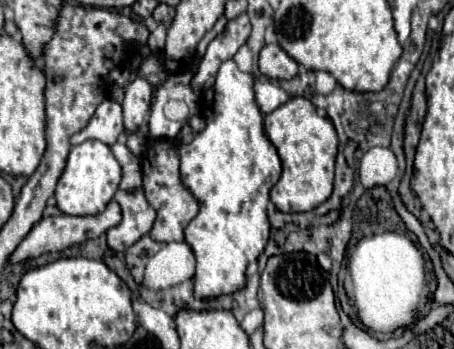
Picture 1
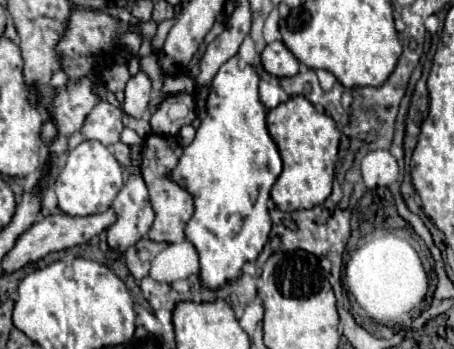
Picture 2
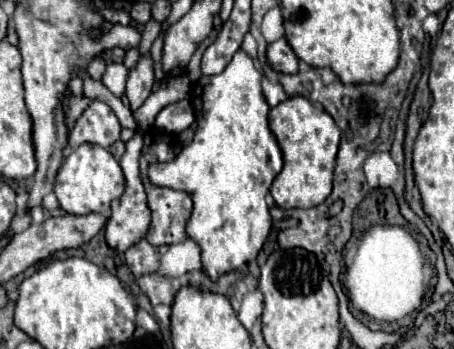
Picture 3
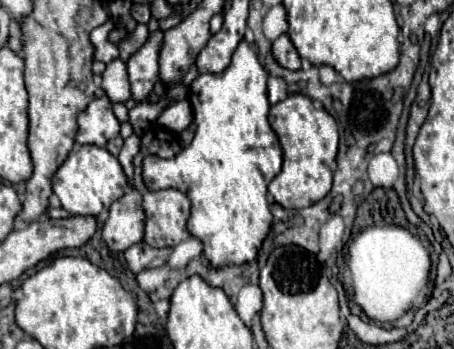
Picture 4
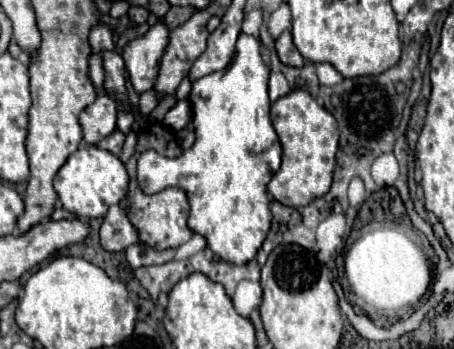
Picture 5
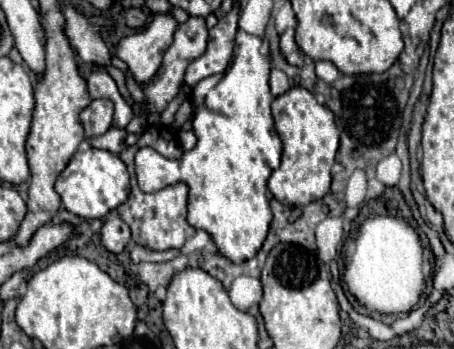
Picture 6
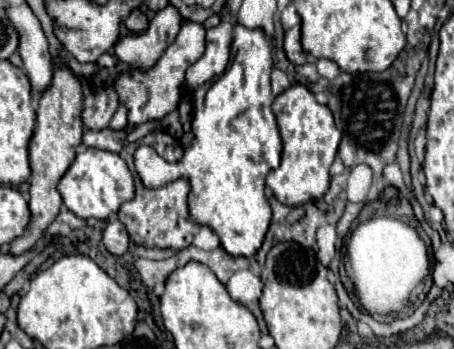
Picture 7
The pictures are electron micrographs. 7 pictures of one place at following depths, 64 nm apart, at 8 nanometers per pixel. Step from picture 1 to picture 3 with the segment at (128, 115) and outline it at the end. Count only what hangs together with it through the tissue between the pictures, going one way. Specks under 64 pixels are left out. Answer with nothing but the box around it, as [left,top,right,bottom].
[126,56,154,112]

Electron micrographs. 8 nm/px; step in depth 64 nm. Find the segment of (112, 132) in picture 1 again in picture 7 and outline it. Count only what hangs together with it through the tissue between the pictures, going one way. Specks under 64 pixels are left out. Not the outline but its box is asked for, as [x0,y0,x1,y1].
[82,88,118,130]

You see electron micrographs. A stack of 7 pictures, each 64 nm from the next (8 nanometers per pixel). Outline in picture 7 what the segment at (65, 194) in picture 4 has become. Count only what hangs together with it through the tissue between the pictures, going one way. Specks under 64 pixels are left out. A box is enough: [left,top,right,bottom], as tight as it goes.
[58,148,134,220]

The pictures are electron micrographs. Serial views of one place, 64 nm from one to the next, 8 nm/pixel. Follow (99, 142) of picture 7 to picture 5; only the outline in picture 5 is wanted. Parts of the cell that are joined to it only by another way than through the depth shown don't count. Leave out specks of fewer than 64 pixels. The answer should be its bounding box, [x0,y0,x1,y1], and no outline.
[98,130,124,156]

